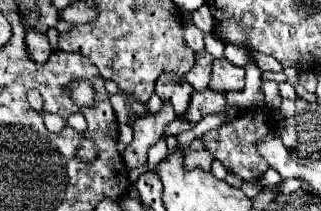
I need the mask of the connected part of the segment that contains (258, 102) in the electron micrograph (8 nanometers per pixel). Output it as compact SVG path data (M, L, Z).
M249 62L245 70L247 70L245 90L241 94L227 94L227 110L231 106L243 106L243 108L263 106L265 94L261 90L261 70L255 66L255 62Z

